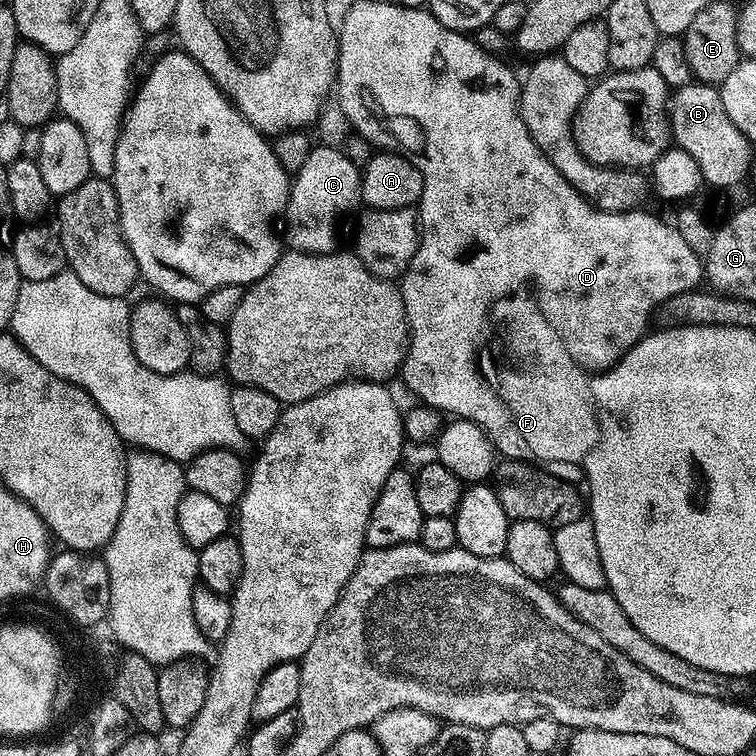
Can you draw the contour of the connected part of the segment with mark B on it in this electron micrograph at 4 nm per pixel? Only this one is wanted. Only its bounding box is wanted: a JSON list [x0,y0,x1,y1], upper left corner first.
[670,82,752,190]

